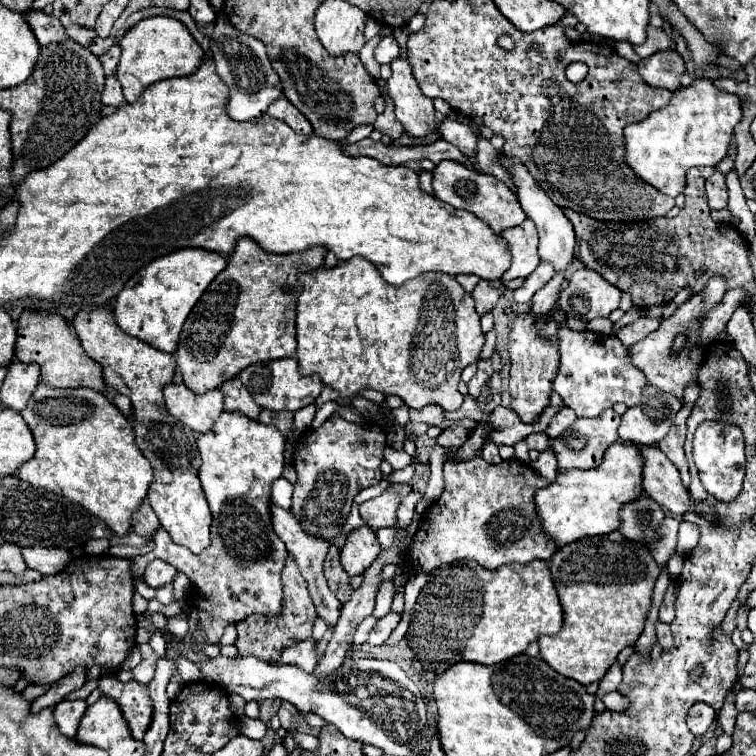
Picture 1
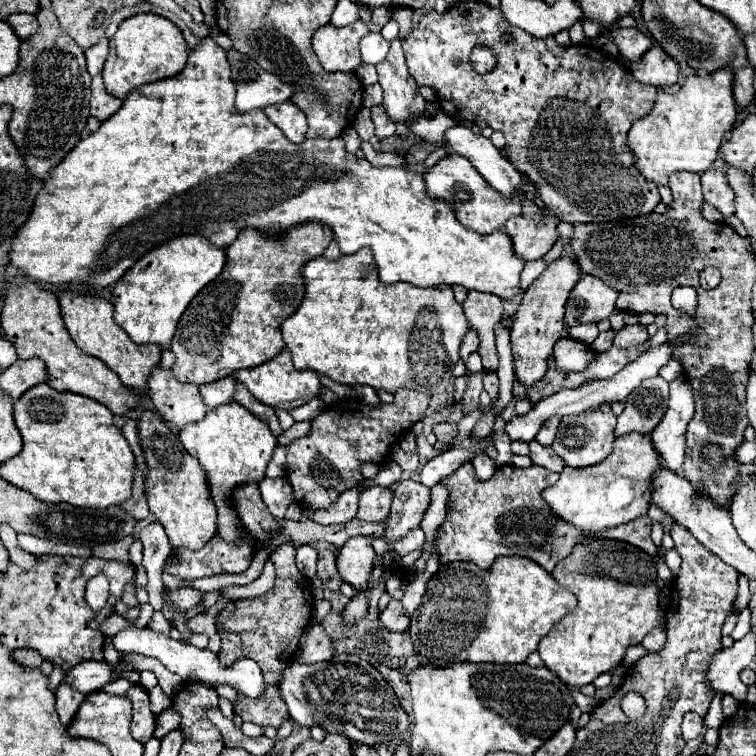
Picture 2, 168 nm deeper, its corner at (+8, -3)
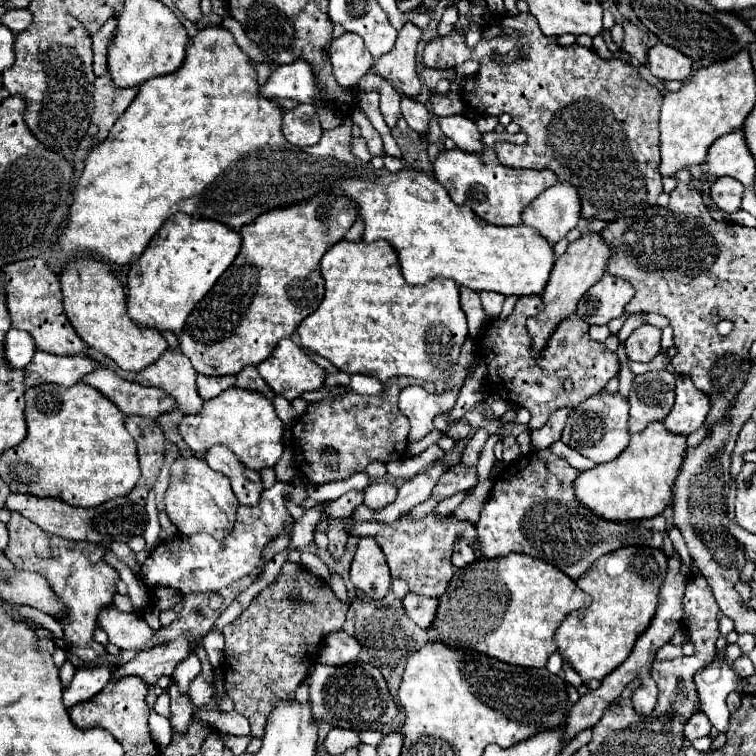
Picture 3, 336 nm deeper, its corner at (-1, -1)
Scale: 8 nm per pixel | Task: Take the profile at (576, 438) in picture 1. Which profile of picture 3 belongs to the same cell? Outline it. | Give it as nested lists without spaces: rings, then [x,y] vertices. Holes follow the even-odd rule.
[[[595,394],[581,402],[579,406],[571,408],[569,420],[563,430],[563,442],[577,450],[581,456],[593,460],[595,464],[611,462],[615,460],[625,446],[629,444],[629,430],[627,430],[627,418],[629,418],[629,404],[621,394]]]

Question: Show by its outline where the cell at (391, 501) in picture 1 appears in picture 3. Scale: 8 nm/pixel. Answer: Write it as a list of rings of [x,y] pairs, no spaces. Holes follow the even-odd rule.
[[[373,482],[365,490],[365,506],[369,510],[381,510],[383,506],[391,504],[397,498],[397,488],[387,482]]]

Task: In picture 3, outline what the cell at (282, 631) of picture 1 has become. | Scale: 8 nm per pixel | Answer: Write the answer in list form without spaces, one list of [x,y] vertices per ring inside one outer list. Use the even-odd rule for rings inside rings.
[[[285,562],[281,574],[273,584],[263,588],[257,598],[249,604],[249,608],[229,626],[223,628],[225,636],[225,686],[229,690],[229,698],[235,702],[235,710],[243,714],[251,722],[251,736],[263,736],[269,714],[281,700],[295,698],[297,686],[305,680],[307,670],[319,652],[319,642],[327,632],[337,632],[343,628],[347,604],[341,602],[329,584],[315,574],[309,574],[303,566],[295,562]]]

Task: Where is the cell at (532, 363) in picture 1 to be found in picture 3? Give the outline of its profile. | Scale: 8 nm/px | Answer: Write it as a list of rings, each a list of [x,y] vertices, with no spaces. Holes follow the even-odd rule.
[[[585,234],[579,240],[575,240],[573,244],[569,244],[567,252],[555,262],[551,276],[549,276],[549,282],[541,294],[543,308],[537,316],[531,316],[527,320],[527,330],[529,330],[529,336],[533,340],[531,354],[535,358],[539,358],[541,350],[547,346],[547,342],[549,342],[551,334],[555,332],[555,328],[559,326],[559,322],[565,320],[567,316],[575,314],[575,308],[577,308],[577,302],[581,300],[581,296],[589,290],[589,286],[593,286],[603,276],[603,272],[607,268],[609,254],[611,254],[609,246],[603,244],[599,234]]]

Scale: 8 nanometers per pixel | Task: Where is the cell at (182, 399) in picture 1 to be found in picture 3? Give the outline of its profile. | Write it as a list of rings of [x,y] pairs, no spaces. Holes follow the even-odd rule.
[[[165,350],[161,358],[135,376],[139,384],[157,386],[175,398],[175,410],[181,414],[199,414],[203,408],[203,398],[197,392],[197,372],[193,370],[189,358],[179,350]]]

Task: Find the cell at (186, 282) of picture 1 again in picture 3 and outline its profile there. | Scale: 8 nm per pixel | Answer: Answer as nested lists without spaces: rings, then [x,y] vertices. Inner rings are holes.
[[[175,214],[175,218],[155,234],[151,246],[143,252],[143,258],[139,258],[129,270],[129,318],[137,326],[179,336],[189,312],[231,266],[239,246],[241,236],[235,234],[235,230],[227,230],[227,226],[219,226],[219,222],[203,222],[201,218],[187,218],[187,214]]]

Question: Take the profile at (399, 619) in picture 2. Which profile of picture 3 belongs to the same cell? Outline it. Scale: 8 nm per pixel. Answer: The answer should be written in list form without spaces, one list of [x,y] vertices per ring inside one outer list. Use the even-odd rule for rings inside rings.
[[[409,592],[403,598],[403,608],[405,614],[419,626],[419,628],[429,628],[433,618],[435,618],[435,610],[437,610],[437,598],[429,598],[429,596],[419,596]]]

